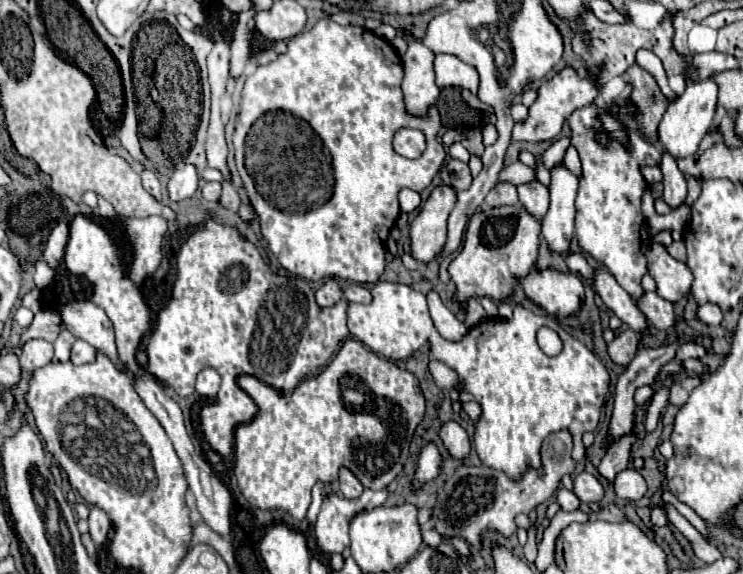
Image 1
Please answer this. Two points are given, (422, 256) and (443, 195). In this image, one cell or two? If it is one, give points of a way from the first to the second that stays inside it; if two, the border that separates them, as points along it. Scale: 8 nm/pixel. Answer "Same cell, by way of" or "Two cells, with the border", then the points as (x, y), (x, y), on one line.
Same cell, by way of (433, 225)

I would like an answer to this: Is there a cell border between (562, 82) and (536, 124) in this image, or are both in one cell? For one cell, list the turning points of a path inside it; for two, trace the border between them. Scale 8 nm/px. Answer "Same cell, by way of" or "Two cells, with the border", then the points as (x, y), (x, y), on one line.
Same cell, by way of (546, 102)

